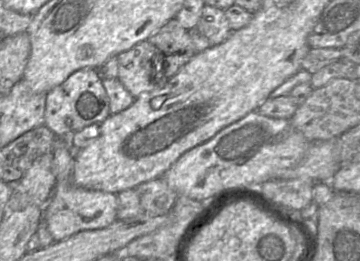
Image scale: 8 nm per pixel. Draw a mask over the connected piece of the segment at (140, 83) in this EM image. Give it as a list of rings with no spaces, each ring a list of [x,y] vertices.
[[[145,40],[117,55],[117,78],[135,99],[144,92],[156,89],[163,79],[162,76],[153,75],[153,51],[157,52],[157,49]]]

